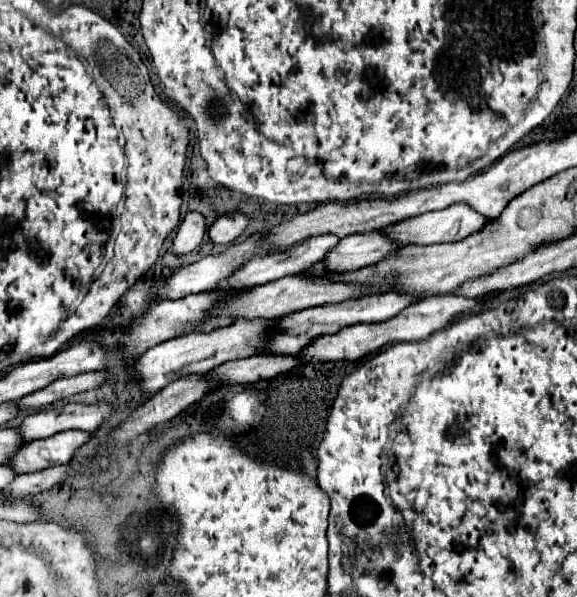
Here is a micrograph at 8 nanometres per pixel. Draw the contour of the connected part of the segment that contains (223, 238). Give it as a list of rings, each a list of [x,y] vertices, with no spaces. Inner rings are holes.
[[[228,213],[228,215],[222,215],[218,217],[210,229],[208,229],[208,239],[212,243],[220,243],[220,245],[228,245],[232,241],[236,241],[242,231],[246,229],[248,225],[248,217],[242,215],[242,213]]]

